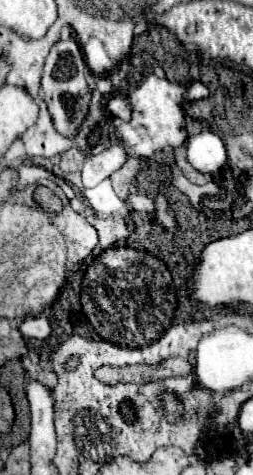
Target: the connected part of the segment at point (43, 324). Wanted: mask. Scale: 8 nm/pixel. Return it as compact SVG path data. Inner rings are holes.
M35 316L35 318L27 318L21 326L19 326L21 334L25 338L47 338L51 334L51 326L49 320L45 316Z

